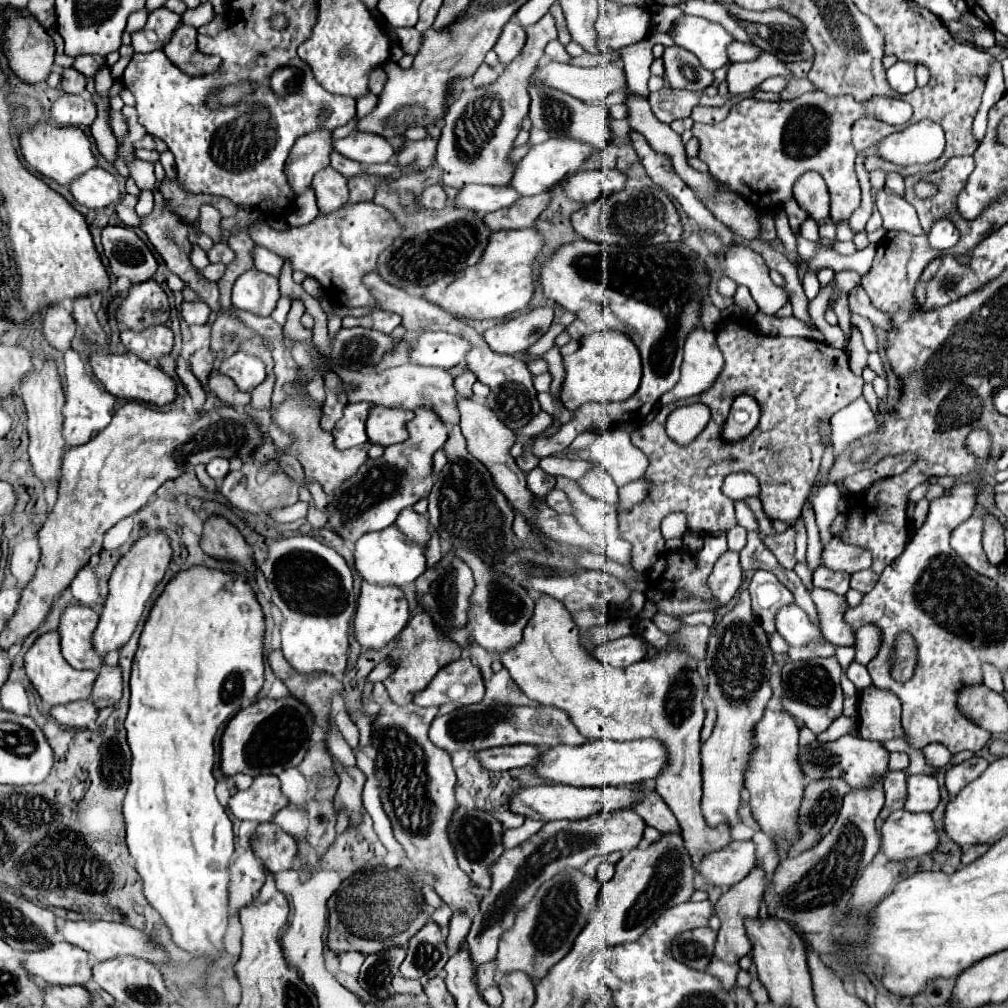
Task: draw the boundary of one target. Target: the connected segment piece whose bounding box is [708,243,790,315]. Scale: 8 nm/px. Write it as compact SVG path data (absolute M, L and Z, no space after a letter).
M732 243L728 247L722 247L722 263L718 263L716 269L708 269L708 275L710 275L710 299L712 303L720 310L728 308L731 304L729 300L721 300L721 296L718 296L718 289L716 289L716 283L720 277L730 277L734 279L738 285L746 285L754 297L754 301L758 303L758 309L762 313L768 313L768 315L774 315L788 299L790 295L786 293L786 289L782 287L776 287L770 277L768 277L768 267L764 263L764 259L752 251L748 245L744 243Z

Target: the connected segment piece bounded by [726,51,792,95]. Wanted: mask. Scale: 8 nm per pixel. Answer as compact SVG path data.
M762 51L754 61L746 61L746 63L730 63L728 69L728 89L730 93L738 95L738 93L748 93L758 89L758 85L768 79L770 75L782 75L782 77L790 77L792 73L788 71L788 67L778 61L772 53Z

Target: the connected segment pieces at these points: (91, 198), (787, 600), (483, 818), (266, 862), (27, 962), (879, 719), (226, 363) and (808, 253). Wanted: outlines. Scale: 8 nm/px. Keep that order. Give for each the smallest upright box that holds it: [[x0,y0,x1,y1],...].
[[70,167,120,209],[748,571,794,635],[450,805,504,889],[250,823,298,871],[22,941,92,985],[858,687,906,743],[218,351,266,391],[798,235,818,263]]

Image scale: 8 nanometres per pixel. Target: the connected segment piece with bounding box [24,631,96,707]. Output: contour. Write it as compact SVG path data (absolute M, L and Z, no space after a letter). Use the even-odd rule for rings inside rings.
M48 631L32 643L32 647L24 655L24 669L26 669L26 675L28 675L30 683L34 685L34 689L42 697L42 701L50 707L80 701L80 699L88 699L92 695L92 685L96 681L94 671L78 671L78 669L74 669L66 663L66 659L60 653L58 631Z

